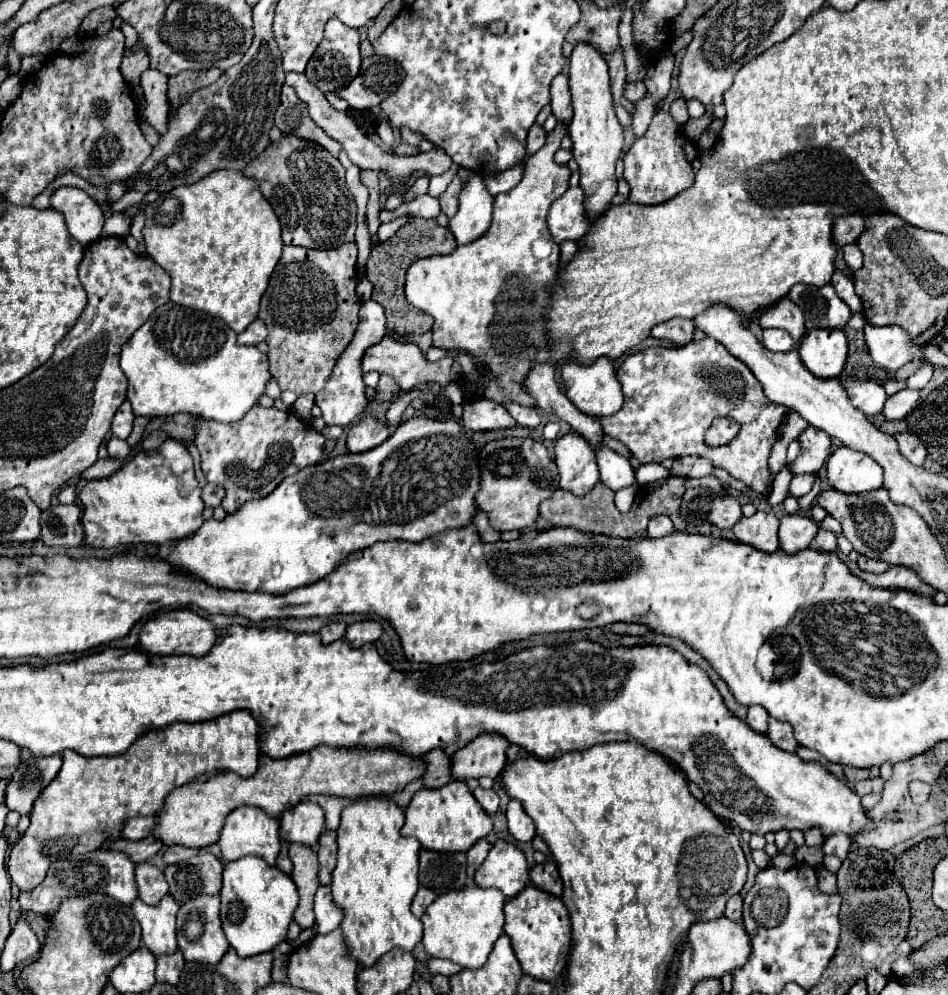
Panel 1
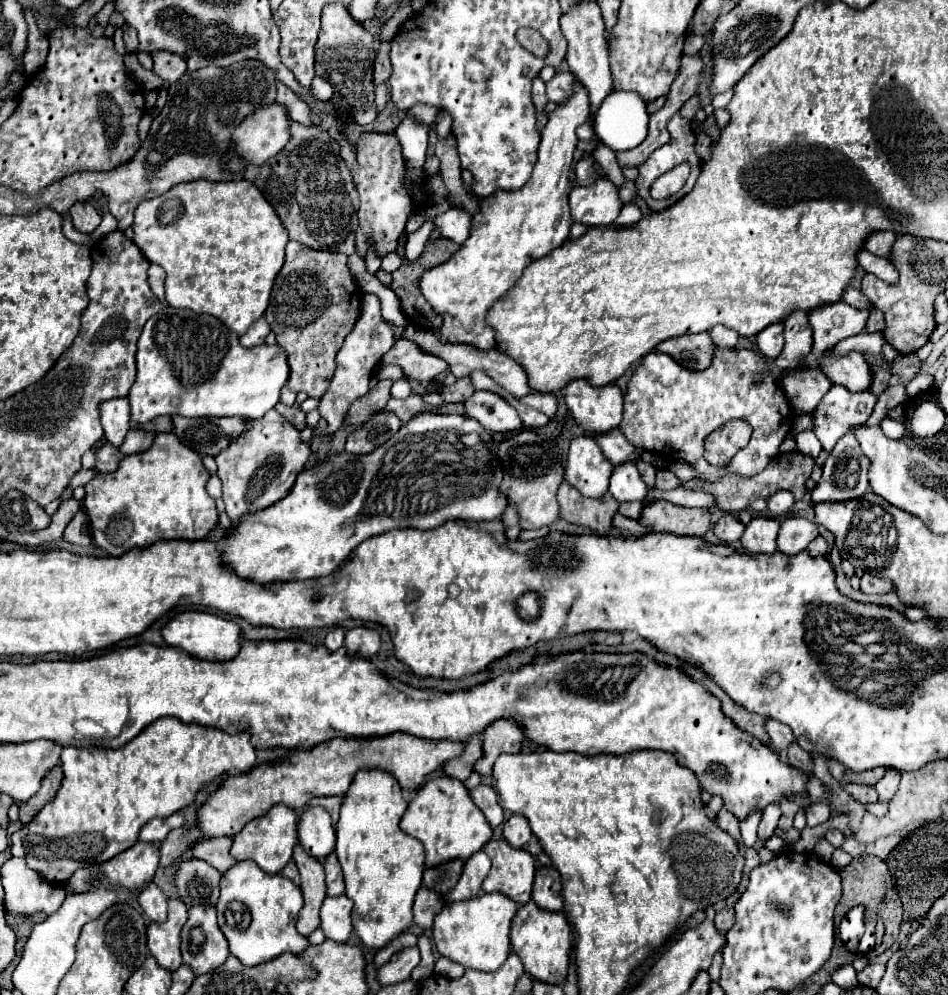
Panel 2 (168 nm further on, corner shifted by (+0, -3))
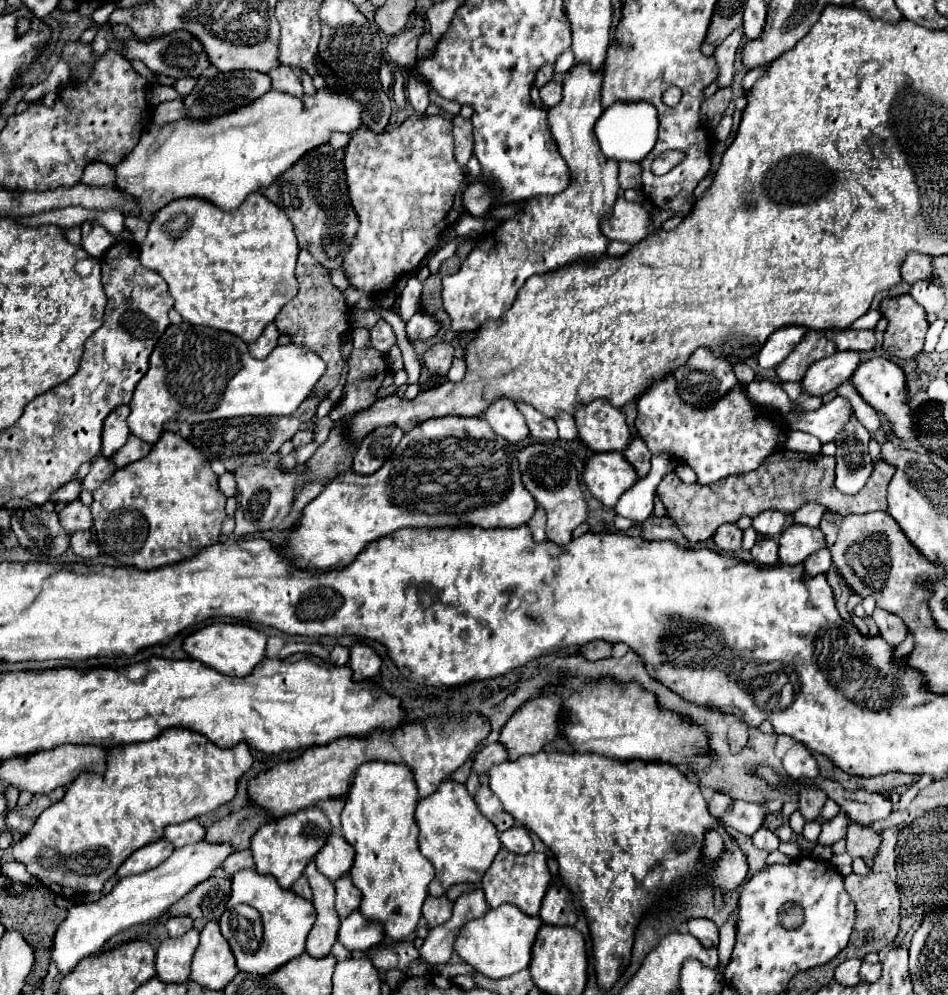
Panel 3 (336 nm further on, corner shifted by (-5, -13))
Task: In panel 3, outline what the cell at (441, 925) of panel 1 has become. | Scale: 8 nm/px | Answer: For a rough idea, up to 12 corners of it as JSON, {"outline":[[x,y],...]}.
{"outline":[[513,905],[465,923],[453,949],[485,977],[527,969],[539,917]]}

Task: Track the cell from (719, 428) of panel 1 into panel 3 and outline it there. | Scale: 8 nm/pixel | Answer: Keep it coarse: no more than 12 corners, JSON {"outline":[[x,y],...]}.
{"outline":[[779,451],[713,485],[661,479],[657,495],[691,541],[765,509],[809,501],[843,515],[887,509],[893,467],[853,495],[835,459]]}

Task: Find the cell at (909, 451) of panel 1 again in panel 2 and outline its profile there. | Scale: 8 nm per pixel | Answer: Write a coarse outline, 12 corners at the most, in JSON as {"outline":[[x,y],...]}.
{"outline":[[884,417],[880,421],[886,437],[904,439],[904,425]]}

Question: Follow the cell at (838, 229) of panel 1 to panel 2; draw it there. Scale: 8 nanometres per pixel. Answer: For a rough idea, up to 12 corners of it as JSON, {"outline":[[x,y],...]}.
{"outline":[[872,233],[866,251],[890,257],[896,233]]}

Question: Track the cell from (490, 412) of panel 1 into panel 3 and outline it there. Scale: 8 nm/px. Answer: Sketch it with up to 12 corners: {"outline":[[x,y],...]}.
{"outline":[[497,397],[483,419],[509,443],[529,435],[515,403]]}

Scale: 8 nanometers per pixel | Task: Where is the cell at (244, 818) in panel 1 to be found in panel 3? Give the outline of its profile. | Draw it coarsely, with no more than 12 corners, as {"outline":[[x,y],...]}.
{"outline":[[317,807],[263,823],[249,847],[259,875],[289,889],[325,845]]}

